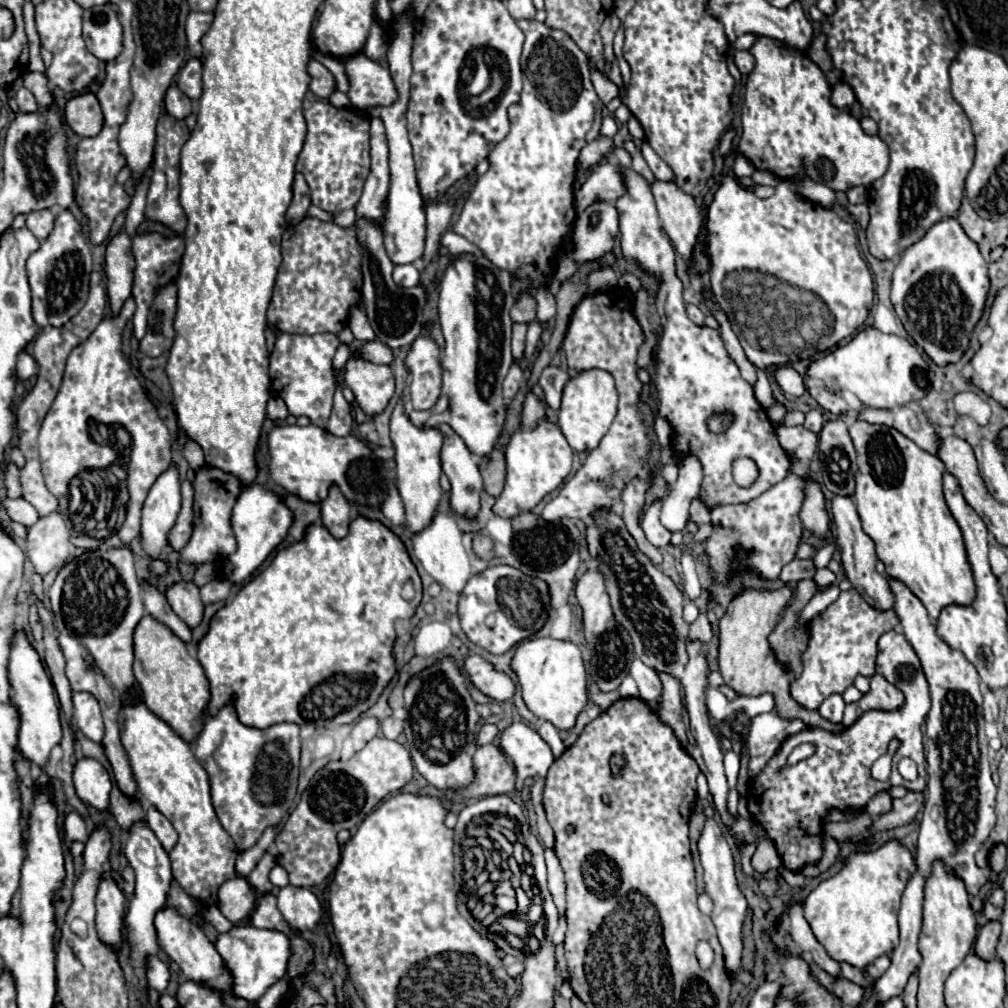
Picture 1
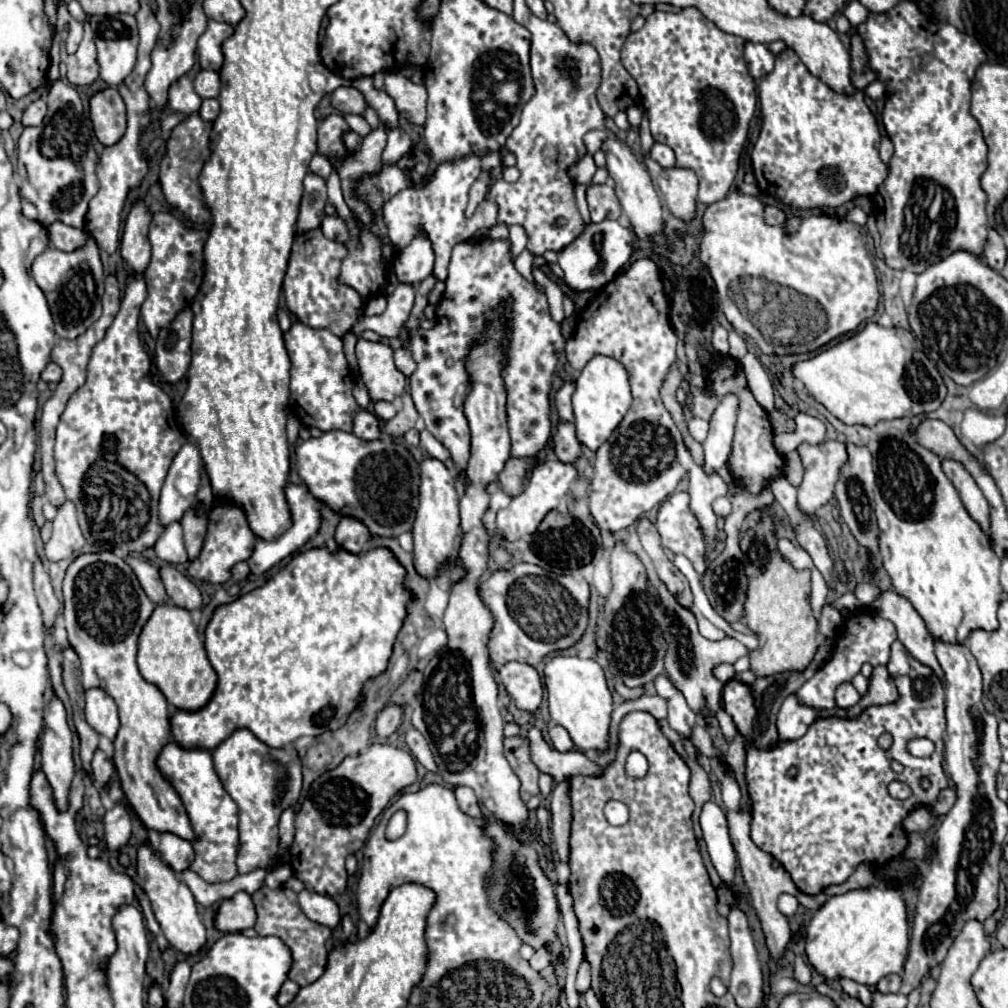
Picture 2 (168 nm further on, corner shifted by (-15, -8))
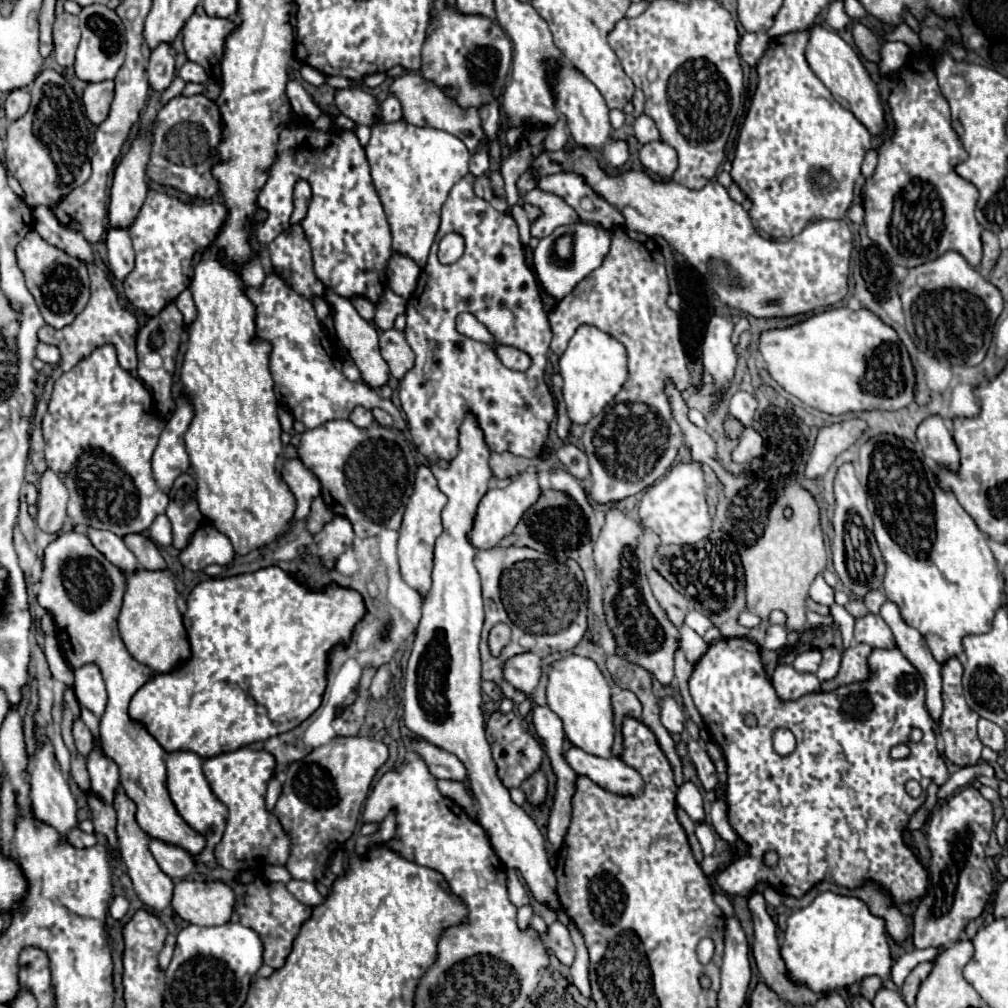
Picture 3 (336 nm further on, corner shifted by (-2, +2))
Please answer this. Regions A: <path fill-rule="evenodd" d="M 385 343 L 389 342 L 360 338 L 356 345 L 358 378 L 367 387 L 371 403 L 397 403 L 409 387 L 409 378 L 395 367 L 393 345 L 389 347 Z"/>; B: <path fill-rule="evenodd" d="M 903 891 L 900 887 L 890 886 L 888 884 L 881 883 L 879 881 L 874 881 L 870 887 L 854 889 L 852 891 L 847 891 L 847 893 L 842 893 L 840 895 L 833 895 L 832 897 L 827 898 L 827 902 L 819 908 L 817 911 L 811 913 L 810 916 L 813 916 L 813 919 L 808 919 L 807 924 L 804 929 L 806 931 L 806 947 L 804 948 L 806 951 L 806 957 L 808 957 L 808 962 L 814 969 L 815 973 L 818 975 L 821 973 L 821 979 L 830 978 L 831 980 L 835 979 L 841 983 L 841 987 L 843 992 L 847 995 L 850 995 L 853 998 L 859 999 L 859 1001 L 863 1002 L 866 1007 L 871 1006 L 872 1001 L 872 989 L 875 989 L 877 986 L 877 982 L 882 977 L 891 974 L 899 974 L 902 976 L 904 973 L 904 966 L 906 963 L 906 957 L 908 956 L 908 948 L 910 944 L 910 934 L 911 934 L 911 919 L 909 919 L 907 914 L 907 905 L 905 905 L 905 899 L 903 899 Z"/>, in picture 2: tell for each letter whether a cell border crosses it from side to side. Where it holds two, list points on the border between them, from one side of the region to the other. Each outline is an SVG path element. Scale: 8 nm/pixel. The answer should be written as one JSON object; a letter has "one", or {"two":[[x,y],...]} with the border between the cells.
{"A":"one","B":{"two":[[837,978],[844,976],[861,982],[871,989]]}}

